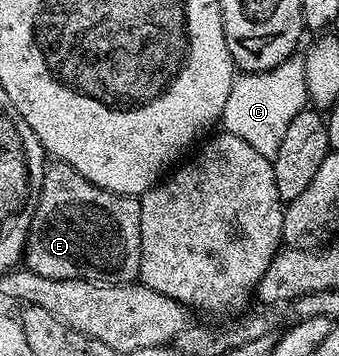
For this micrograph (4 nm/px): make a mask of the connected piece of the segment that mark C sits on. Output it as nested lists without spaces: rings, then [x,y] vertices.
[[[293,55],[270,71],[233,76],[224,108],[222,129],[250,143],[258,155],[271,159],[278,155],[278,147],[282,147],[282,139],[294,115],[298,115],[298,111],[302,111],[308,104],[304,59],[303,56]]]

